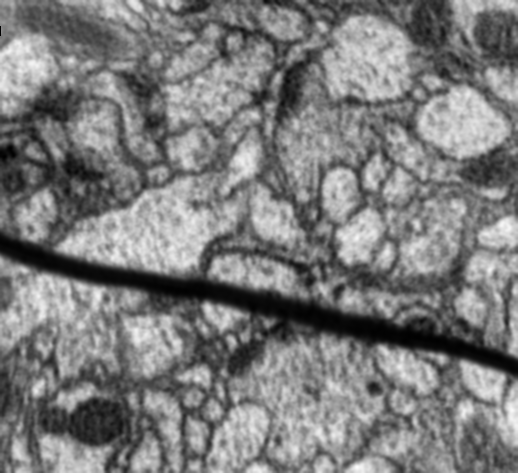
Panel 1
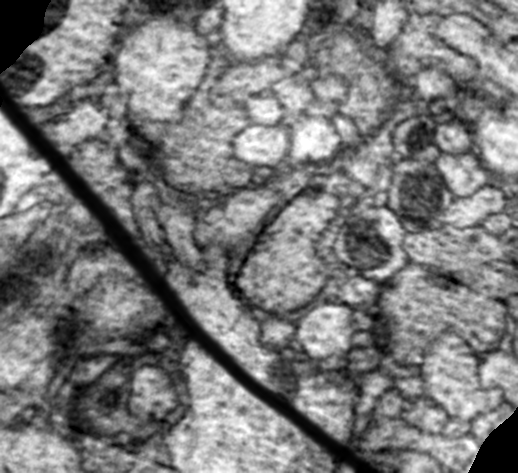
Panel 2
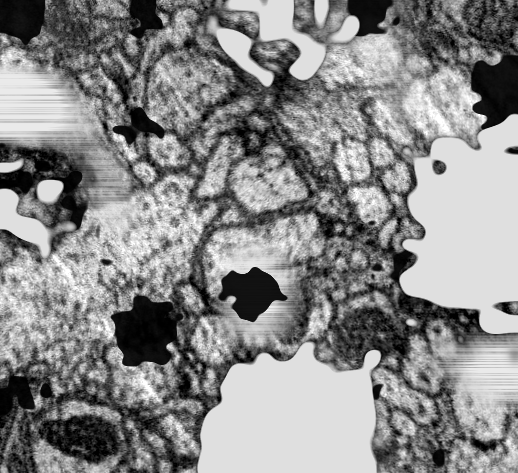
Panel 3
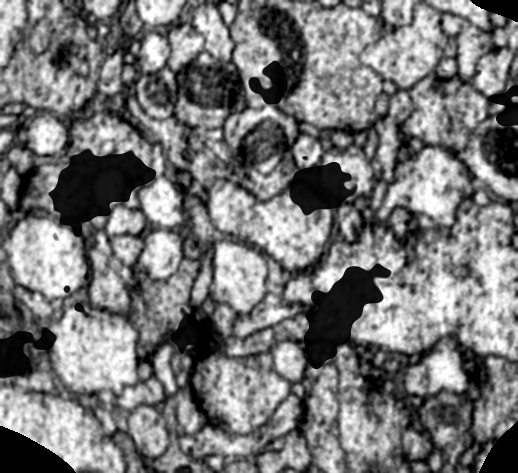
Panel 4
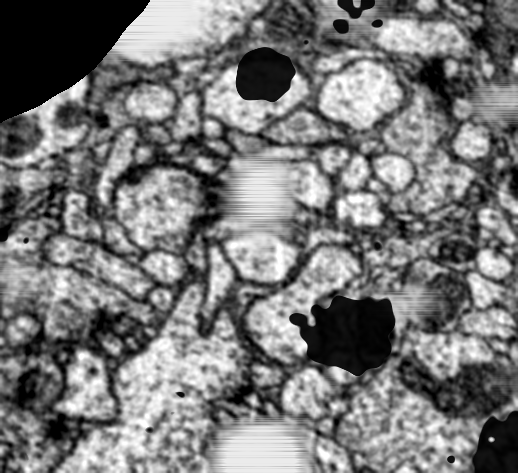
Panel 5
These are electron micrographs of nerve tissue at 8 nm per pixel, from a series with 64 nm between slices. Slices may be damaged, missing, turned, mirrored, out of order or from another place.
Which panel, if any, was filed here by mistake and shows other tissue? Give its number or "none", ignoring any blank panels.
none

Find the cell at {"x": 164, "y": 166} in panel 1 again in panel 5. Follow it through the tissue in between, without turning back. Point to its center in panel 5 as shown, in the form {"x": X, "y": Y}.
{"x": 162, "y": 298}

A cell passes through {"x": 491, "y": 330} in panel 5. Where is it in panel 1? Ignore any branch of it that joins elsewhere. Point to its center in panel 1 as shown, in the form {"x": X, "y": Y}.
{"x": 395, "y": 360}

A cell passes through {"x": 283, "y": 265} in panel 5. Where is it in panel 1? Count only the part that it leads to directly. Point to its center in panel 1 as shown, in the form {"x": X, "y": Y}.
{"x": 271, "y": 219}

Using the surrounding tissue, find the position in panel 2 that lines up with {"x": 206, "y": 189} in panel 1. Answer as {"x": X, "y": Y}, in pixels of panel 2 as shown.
{"x": 184, "y": 268}

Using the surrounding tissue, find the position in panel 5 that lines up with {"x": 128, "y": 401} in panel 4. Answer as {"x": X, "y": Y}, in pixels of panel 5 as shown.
{"x": 192, "y": 95}

